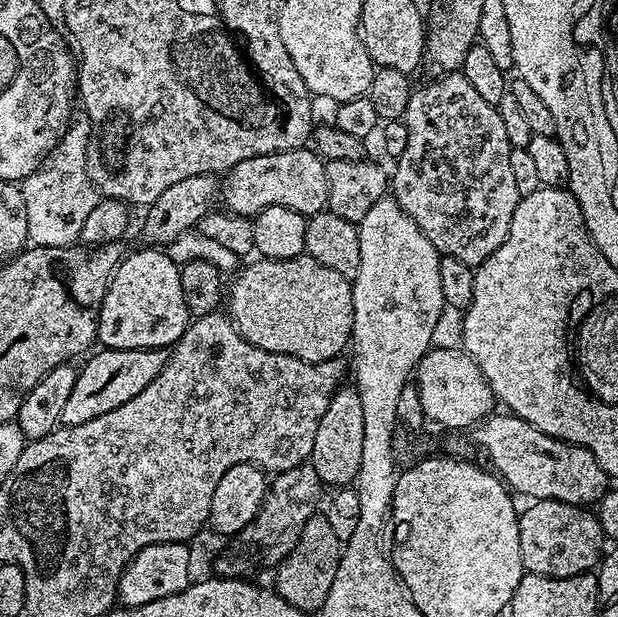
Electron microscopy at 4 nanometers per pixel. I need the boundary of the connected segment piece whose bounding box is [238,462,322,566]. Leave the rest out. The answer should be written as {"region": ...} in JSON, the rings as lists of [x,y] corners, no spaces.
{"region":[[[305,462],[297,468],[275,473],[268,485],[268,493],[264,496],[264,504],[252,519],[252,523],[247,524],[240,533],[239,543],[242,542],[250,551],[257,552],[271,566],[279,565],[300,541],[302,530],[306,530],[306,522],[310,522],[310,518],[317,515],[322,504],[320,491],[322,485],[311,463]]]}

